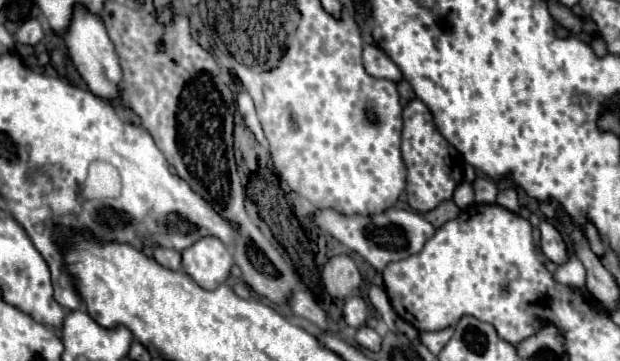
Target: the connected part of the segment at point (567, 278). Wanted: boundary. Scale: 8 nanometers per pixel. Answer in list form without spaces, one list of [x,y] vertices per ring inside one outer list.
[[[570,253],[570,261],[566,261],[564,265],[560,265],[554,271],[554,279],[560,285],[570,287],[570,289],[580,289],[582,285],[585,285],[585,269],[582,267],[582,263],[574,257],[574,253]]]

